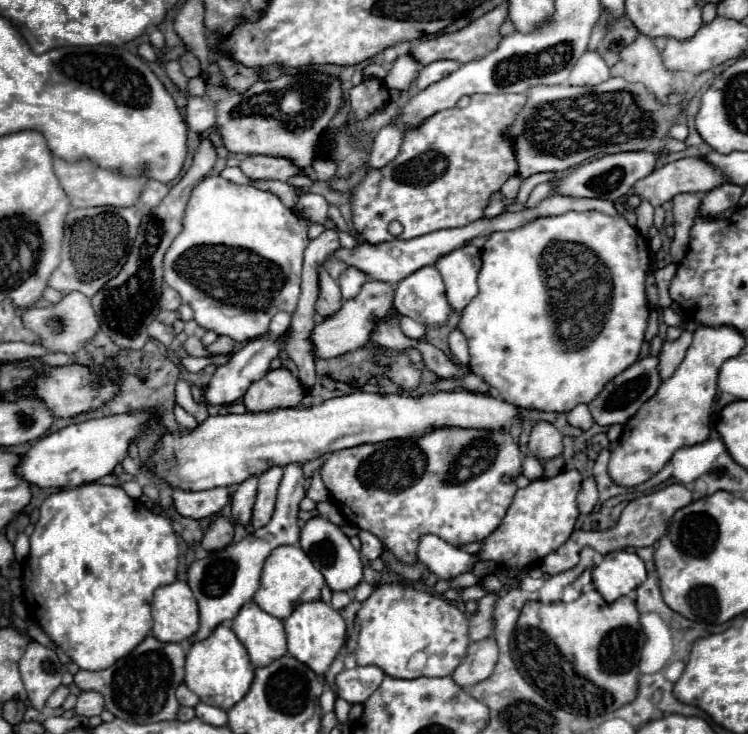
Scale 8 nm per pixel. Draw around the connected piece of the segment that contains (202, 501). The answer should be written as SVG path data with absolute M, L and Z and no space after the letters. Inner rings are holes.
M210 488L202 492L174 490L172 500L180 516L198 520L198 518L208 518L218 514L222 506L230 500L230 494L226 488Z

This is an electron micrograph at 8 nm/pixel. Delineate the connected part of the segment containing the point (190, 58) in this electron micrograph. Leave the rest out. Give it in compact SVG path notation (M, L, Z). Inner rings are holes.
M190 50L180 58L180 64L182 64L182 72L184 72L188 78L200 76L200 64L198 64L196 56L194 56Z

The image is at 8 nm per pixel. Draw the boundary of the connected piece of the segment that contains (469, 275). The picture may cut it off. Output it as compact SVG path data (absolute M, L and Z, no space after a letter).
M464 244L462 248L440 256L434 268L442 274L450 306L456 312L462 312L464 306L478 294L476 276L480 272L480 250L474 244Z

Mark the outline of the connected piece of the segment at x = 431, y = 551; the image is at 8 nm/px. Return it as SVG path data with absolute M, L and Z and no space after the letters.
M434 534L420 536L416 556L440 580L452 580L462 572L470 572L478 560L474 554L458 550L456 546Z

